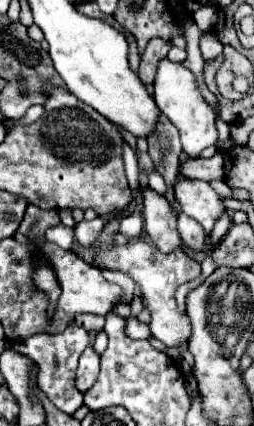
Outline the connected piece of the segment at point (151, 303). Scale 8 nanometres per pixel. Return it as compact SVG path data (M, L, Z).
M142 238L130 240L126 246L116 244L112 248L100 248L100 250L94 250L92 246L80 246L78 242L74 242L72 250L82 260L86 260L88 264L94 264L98 268L120 270L120 272L134 278L134 282L142 290L142 302L152 314L150 332L152 332L154 338L158 338L166 346L180 346L180 344L188 342L188 338L190 338L190 318L178 310L174 292L180 284L190 282L190 280L200 276L200 264L198 262L190 260L180 248L174 250L172 254L162 254L154 244L150 244Z

